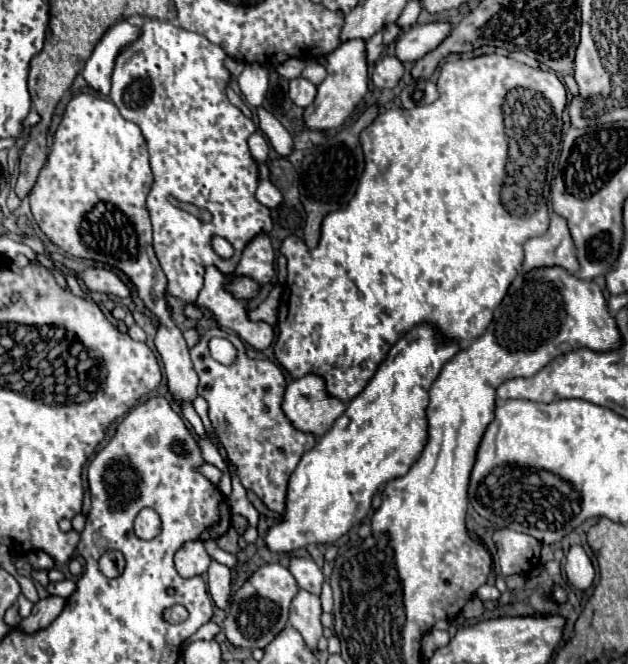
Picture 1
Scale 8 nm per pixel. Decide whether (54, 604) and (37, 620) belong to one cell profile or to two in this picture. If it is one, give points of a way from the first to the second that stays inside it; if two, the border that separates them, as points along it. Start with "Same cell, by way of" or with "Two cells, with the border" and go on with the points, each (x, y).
Same cell, by way of (44, 614)

